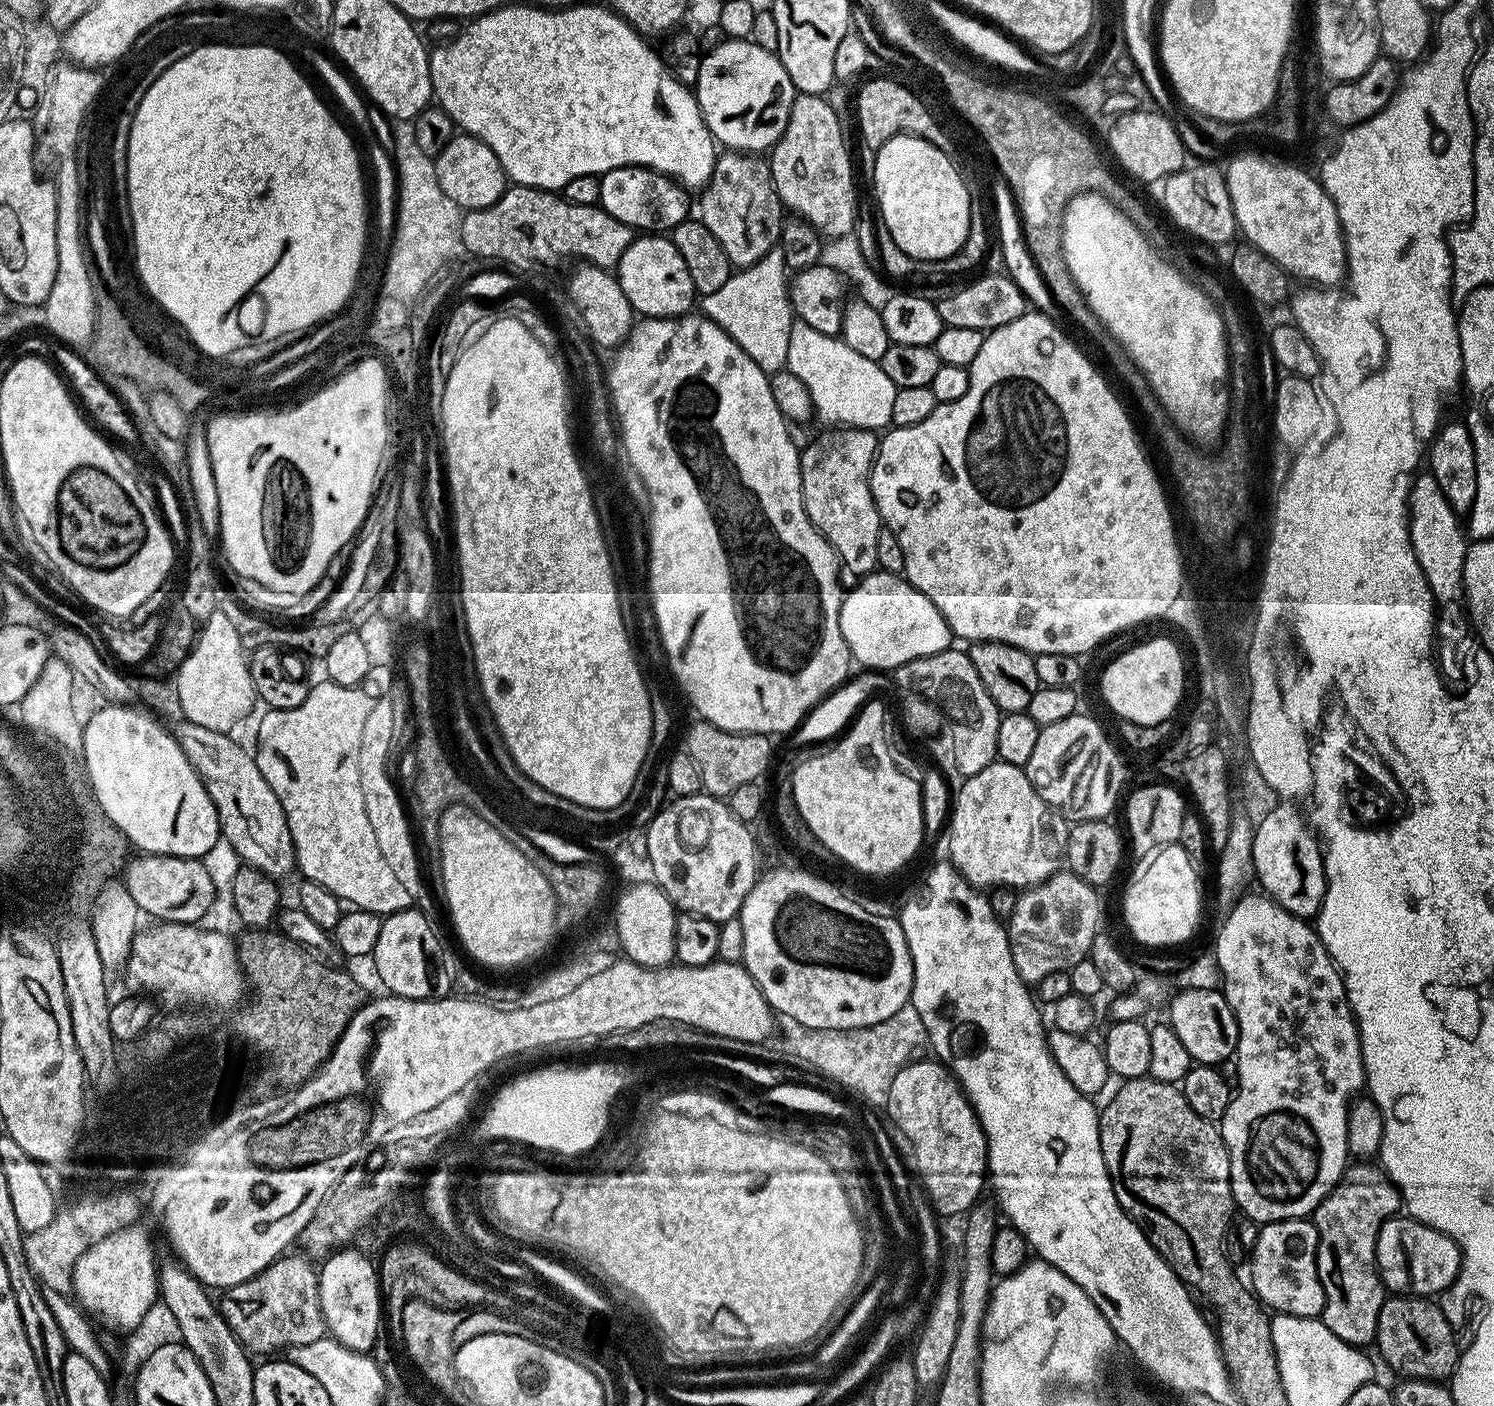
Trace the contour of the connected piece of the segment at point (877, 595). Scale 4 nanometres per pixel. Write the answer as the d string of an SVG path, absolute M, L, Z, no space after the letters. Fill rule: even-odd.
M877 570L857 584L840 602L840 630L855 663L865 664L868 670L895 670L911 660L949 651L954 637L946 618L903 575Z

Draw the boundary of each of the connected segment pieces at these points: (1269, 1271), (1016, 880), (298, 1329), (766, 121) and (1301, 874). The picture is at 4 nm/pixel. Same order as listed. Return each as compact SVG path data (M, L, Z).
M1308 1218L1276 1220L1273 1224L1263 1225L1256 1236L1256 1243L1250 1249L1250 1287L1256 1299L1278 1314L1319 1317L1325 1306L1324 1287L1316 1269L1316 1247L1319 1241L1316 1225Z
M993 762L990 766L978 770L978 774L967 777L963 783L960 793L957 796L955 793L954 803L950 808L952 833L948 836L948 852L970 884L981 890L988 890L993 886L1023 890L1048 879L1057 871L1059 864L1056 863L1059 860L1061 863L1065 855L1070 824L1040 797L1038 790L1034 790L1024 768Z
M285 1254L254 1278L223 1289L224 1297L218 1300L219 1314L236 1335L237 1342L249 1353L257 1352L260 1358L306 1346L326 1336L318 1274L308 1274L306 1266L302 1266L304 1258L292 1255Z
M725 39L718 50L701 59L695 73L694 95L713 141L728 150L760 154L771 149L786 130L792 103L797 98L790 74L775 52L762 50L751 39Z
M1292 808L1270 809L1255 825L1252 858L1255 879L1260 879L1261 886L1265 888L1261 889L1268 899L1299 918L1319 917L1320 907L1324 905L1324 895L1328 889L1328 880L1324 876L1324 853L1317 837L1306 825L1305 817L1303 820Z

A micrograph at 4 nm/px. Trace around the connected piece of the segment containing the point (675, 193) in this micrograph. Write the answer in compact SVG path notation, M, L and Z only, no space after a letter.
M629 166L615 168L600 176L602 194L599 207L633 230L671 230L689 219L688 196L683 184L653 168Z

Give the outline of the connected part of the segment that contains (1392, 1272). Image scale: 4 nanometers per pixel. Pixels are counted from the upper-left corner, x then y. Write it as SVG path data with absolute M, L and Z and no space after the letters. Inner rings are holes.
M1395 1216L1387 1220L1379 1231L1376 1243L1376 1264L1385 1289L1395 1295L1414 1295L1418 1298L1430 1298L1434 1294L1447 1291L1460 1271L1460 1248L1441 1232L1426 1226L1409 1216Z

